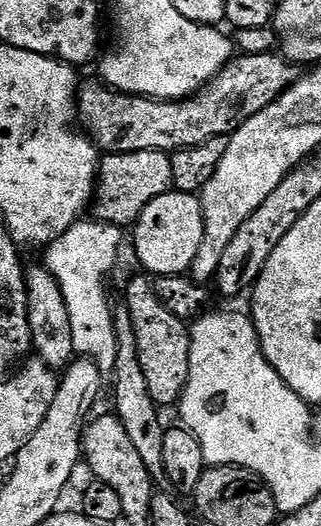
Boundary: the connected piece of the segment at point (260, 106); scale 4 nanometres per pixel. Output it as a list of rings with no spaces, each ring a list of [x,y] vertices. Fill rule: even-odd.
[[[239,53],[192,98],[178,102],[162,102],[159,98],[141,98],[138,94],[122,94],[101,81],[83,85],[76,99],[76,118],[81,129],[99,151],[127,154],[149,150],[187,150],[204,144],[216,136],[229,136],[241,128],[256,112],[264,112],[300,77],[300,70],[287,62],[281,53]]]

